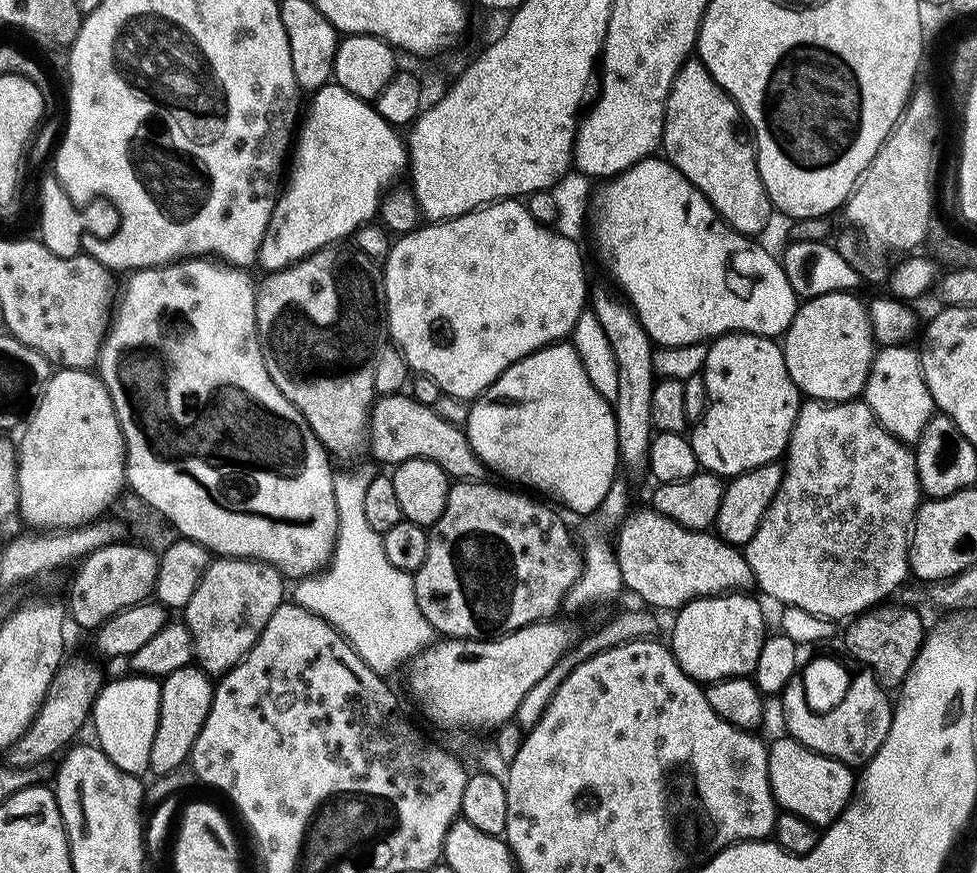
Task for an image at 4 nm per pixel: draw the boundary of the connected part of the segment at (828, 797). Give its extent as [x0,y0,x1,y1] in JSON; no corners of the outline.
[768,734,857,825]

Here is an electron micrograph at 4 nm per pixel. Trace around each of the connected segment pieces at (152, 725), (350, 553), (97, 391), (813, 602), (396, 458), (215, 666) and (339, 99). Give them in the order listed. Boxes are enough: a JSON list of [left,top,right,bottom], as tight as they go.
[[90,674,160,777],[295,468,433,674],[16,368,125,529],[742,399,922,622],[366,394,486,481],[182,559,285,678],[258,82,408,273]]

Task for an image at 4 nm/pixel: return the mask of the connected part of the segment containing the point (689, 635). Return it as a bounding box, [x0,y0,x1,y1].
[670,592,766,682]

